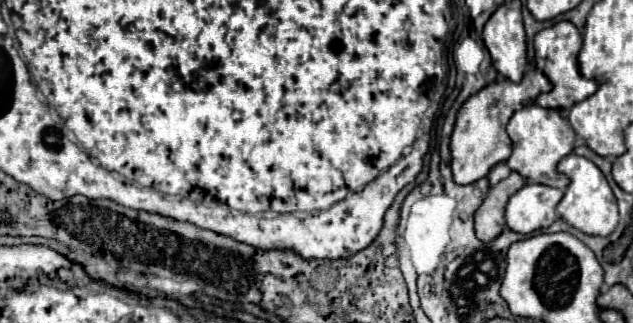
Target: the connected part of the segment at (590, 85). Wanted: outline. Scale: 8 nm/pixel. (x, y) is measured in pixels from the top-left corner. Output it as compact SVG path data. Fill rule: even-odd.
M558 21L552 27L546 27L538 31L534 39L535 65L538 69L544 71L544 75L552 83L552 91L542 93L536 98L536 103L540 107L550 107L550 109L570 109L574 103L584 101L586 97L594 95L598 89L598 83L592 79L586 79L580 73L578 67L578 51L582 47L582 35L578 27L570 21Z

